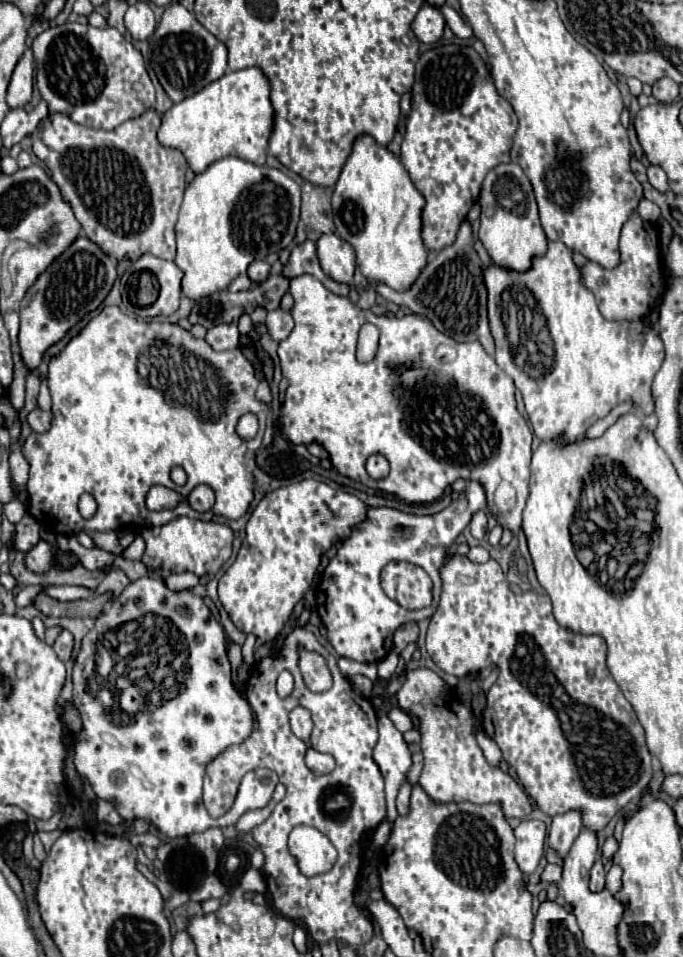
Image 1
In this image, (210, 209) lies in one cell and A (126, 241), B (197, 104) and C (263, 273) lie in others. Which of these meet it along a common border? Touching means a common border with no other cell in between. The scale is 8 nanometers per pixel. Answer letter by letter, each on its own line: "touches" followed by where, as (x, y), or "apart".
A: touches (176, 222)
B: touches (236, 157)
C: touches (254, 261)

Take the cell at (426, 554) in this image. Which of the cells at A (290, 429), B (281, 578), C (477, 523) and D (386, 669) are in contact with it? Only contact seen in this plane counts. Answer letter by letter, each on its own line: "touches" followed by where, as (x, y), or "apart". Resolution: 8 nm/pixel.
A: touches (482, 489)
B: touches (355, 525)
C: touches (472, 516)
D: touches (385, 657)

